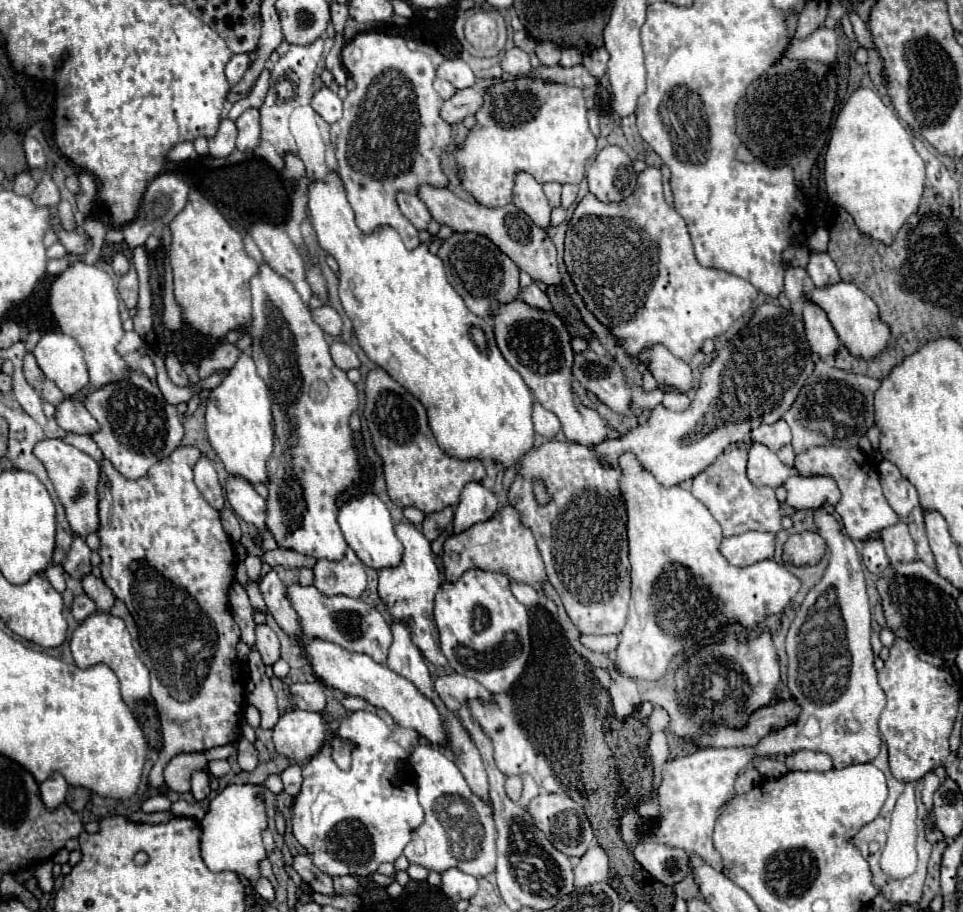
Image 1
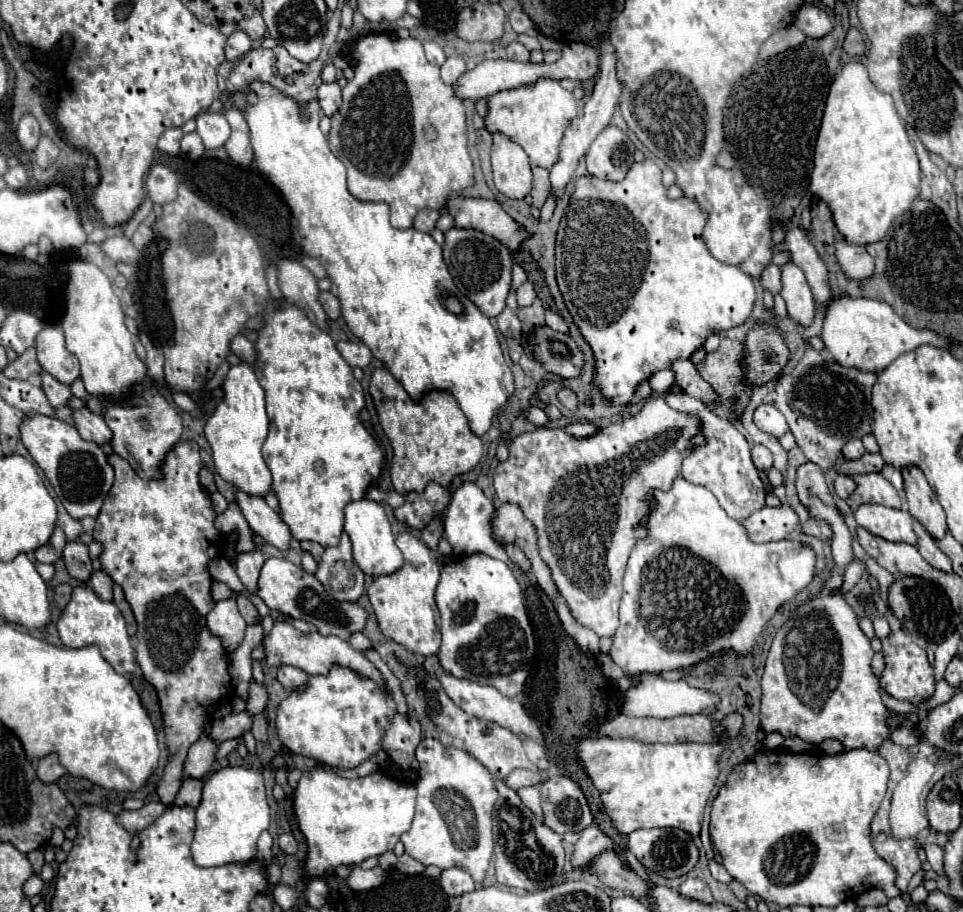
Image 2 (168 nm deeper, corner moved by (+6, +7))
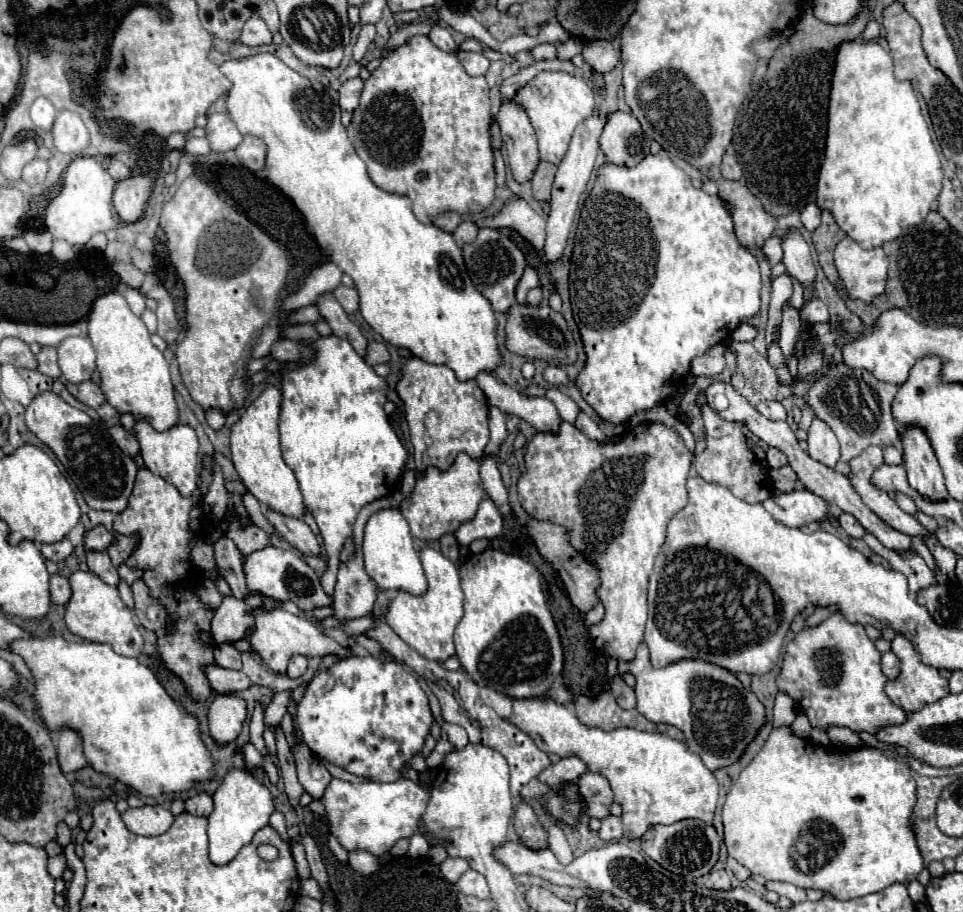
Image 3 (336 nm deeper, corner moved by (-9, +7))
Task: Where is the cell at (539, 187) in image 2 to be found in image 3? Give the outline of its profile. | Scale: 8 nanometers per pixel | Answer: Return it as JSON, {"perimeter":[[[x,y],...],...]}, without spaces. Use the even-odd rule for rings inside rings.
{"perimeter":[[[540,162],[534,178],[532,178],[532,192],[538,202],[550,202],[552,178],[556,174],[556,166],[550,162]]]}

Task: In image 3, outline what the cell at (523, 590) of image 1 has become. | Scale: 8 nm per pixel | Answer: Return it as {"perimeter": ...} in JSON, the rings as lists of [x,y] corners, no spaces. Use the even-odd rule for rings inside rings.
{"perimeter":[[[484,498],[480,502],[476,516],[472,520],[460,524],[460,528],[456,530],[456,538],[462,546],[468,546],[472,540],[478,540],[478,538],[494,540],[494,538],[502,538],[502,536],[504,536],[504,520],[502,520],[496,504],[490,498]]]}

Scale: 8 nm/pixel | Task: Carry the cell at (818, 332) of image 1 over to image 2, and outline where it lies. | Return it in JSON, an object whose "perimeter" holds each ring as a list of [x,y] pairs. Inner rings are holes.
{"perimeter":[[[787,262],[781,266],[781,296],[787,304],[789,316],[799,322],[801,326],[809,326],[815,316],[815,300],[811,294],[811,288],[805,280],[805,274],[799,266],[793,262]]]}

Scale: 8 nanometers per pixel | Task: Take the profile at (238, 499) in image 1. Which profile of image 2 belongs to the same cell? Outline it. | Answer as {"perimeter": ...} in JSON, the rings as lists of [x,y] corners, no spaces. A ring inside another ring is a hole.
{"perimeter":[[[237,492],[237,502],[243,510],[245,520],[249,522],[251,530],[259,536],[263,536],[265,542],[277,546],[279,550],[287,550],[291,544],[291,530],[281,520],[277,512],[273,512],[263,498],[249,496],[245,492]]]}

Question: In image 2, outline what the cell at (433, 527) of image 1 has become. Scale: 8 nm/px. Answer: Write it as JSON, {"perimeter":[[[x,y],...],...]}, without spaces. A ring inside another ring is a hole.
{"perimeter":[[[433,518],[433,520],[425,526],[425,530],[421,532],[421,540],[423,540],[431,550],[437,550],[437,544],[439,544],[441,536],[443,536],[443,524],[441,524],[439,518]]]}

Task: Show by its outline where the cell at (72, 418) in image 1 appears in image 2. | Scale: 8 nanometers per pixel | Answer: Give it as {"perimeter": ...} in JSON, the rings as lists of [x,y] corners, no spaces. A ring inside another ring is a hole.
{"perimeter":[[[87,408],[75,410],[75,426],[81,434],[81,438],[89,440],[89,442],[97,442],[97,444],[107,444],[111,442],[113,432],[109,430],[109,426],[105,424],[103,416],[93,414]]]}

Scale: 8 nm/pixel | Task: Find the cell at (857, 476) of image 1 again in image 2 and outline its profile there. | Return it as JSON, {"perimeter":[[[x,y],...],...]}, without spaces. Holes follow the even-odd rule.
{"perimeter":[[[857,474],[853,476],[853,480],[857,482],[857,490],[853,492],[853,498],[847,500],[853,510],[861,506],[861,502],[901,508],[901,498],[897,490],[891,486],[887,478],[883,478],[883,474]]]}

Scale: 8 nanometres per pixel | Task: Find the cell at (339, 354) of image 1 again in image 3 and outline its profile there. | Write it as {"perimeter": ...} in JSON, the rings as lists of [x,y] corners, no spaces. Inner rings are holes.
{"perimeter":[[[370,342],[368,348],[366,348],[366,354],[364,354],[364,360],[366,360],[370,366],[388,364],[388,362],[390,362],[388,346],[382,344],[382,342]]]}

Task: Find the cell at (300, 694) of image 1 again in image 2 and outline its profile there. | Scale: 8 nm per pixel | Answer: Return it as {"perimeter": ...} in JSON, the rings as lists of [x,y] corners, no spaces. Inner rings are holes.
{"perimeter":[[[285,664],[285,666],[279,666],[279,670],[277,670],[277,680],[289,690],[295,690],[297,686],[303,686],[307,682],[307,678],[309,676],[303,670],[295,668],[295,666]]]}

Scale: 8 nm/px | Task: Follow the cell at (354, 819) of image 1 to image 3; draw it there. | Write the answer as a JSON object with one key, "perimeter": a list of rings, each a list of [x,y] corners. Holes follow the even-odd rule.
{"perimeter":[[[334,778],[320,798],[326,808],[328,828],[338,838],[342,848],[348,852],[366,850],[374,856],[382,856],[398,840],[410,838],[418,832],[418,820],[422,818],[428,800],[430,792],[408,778],[398,778],[396,782],[368,780],[360,784]]]}

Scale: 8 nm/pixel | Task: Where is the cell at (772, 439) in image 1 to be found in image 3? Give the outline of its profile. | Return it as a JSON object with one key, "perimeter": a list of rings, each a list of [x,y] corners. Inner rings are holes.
{"perimeter":[[[778,400],[762,402],[762,404],[756,406],[756,410],[758,410],[762,416],[766,416],[768,420],[786,420],[786,416],[788,416],[786,408],[784,408]]]}

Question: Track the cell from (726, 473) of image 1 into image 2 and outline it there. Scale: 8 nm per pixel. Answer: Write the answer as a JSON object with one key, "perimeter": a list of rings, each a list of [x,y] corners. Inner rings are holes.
{"perimeter":[[[669,392],[665,400],[673,410],[683,412],[683,414],[695,414],[705,420],[705,430],[699,430],[699,434],[705,436],[707,444],[691,450],[691,454],[683,460],[681,476],[687,482],[693,482],[693,484],[699,484],[699,486],[705,486],[707,490],[711,490],[717,496],[723,510],[731,518],[745,520],[749,514],[759,510],[765,504],[765,486],[759,478],[757,468],[751,462],[749,444],[747,444],[745,436],[739,432],[739,428],[735,424],[731,424],[729,420],[713,414],[703,402],[687,396],[685,392],[679,392],[679,394]]]}

